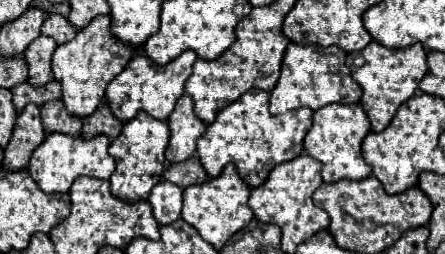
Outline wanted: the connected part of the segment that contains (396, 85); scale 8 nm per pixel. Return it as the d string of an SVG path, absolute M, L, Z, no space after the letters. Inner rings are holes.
M373 40L365 50L347 54L347 66L355 82L363 88L363 96L359 102L371 120L371 130L381 132L393 120L397 108L417 92L419 82L427 74L427 54L421 44L413 44L413 48L389 50Z

